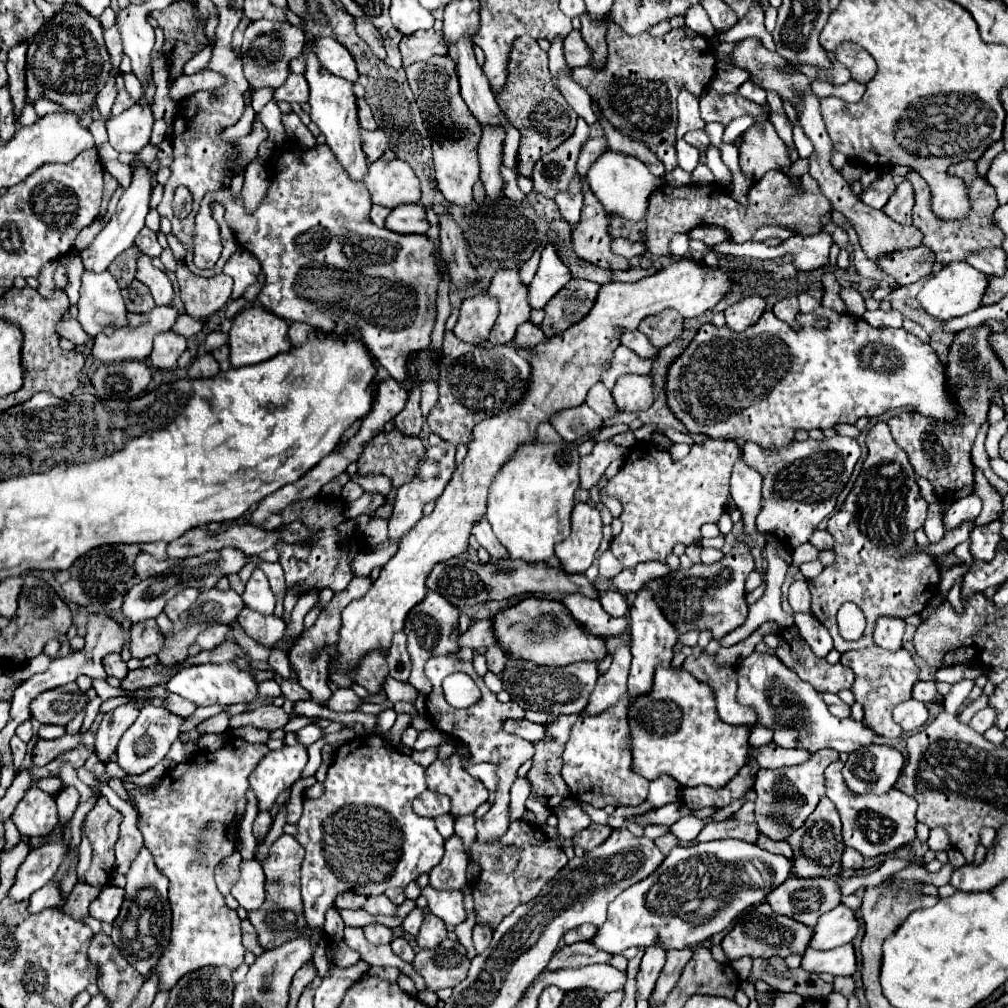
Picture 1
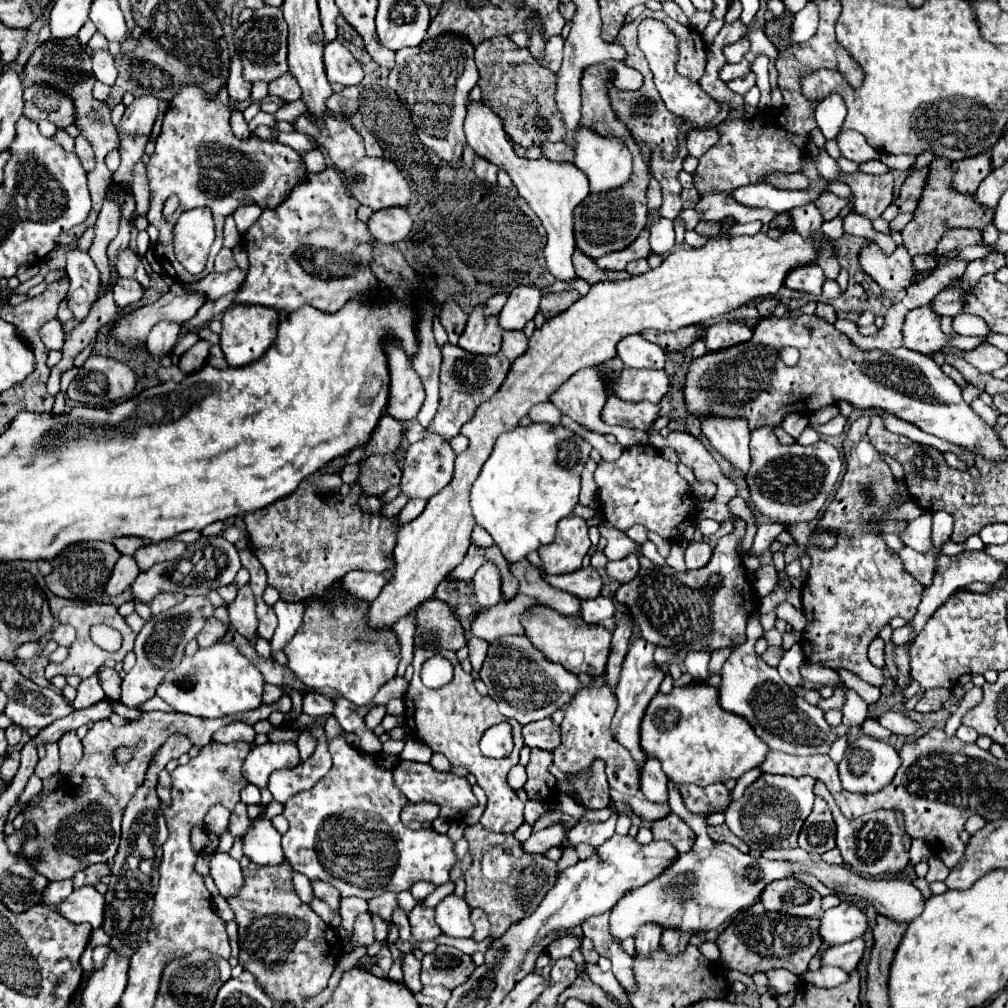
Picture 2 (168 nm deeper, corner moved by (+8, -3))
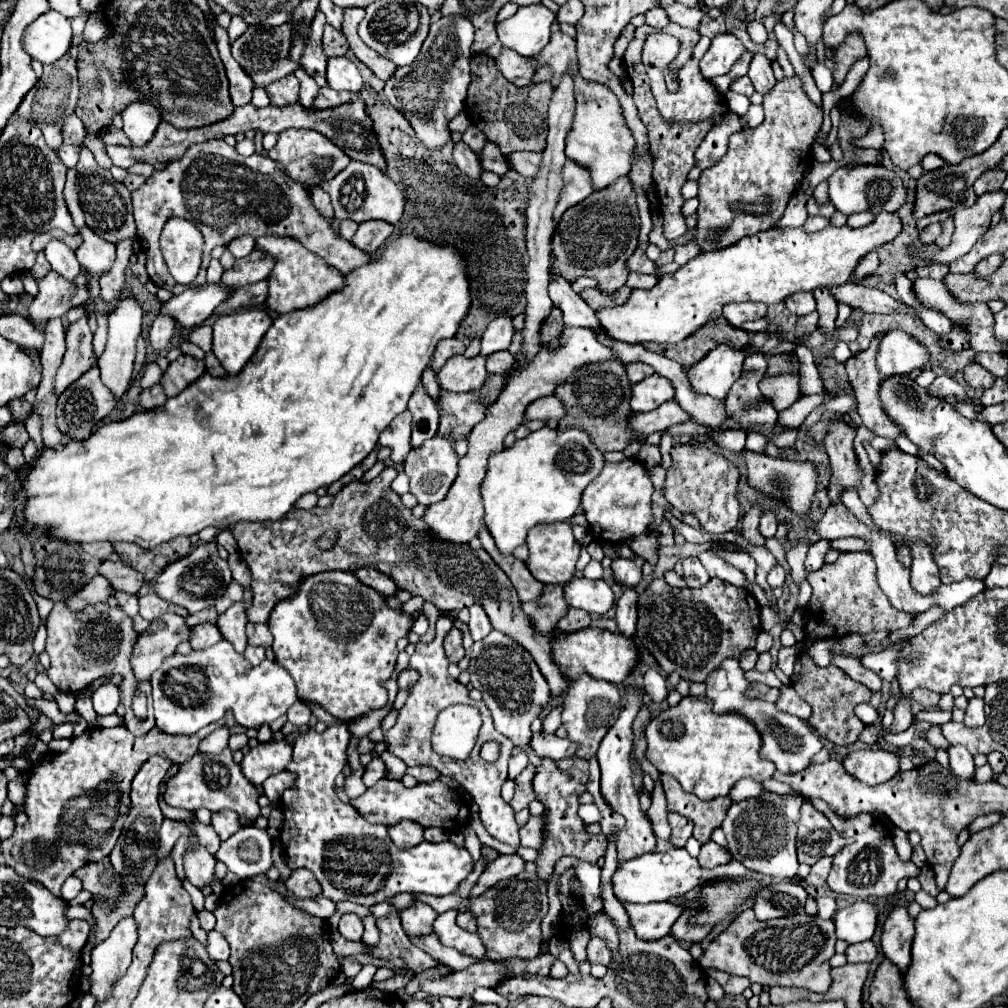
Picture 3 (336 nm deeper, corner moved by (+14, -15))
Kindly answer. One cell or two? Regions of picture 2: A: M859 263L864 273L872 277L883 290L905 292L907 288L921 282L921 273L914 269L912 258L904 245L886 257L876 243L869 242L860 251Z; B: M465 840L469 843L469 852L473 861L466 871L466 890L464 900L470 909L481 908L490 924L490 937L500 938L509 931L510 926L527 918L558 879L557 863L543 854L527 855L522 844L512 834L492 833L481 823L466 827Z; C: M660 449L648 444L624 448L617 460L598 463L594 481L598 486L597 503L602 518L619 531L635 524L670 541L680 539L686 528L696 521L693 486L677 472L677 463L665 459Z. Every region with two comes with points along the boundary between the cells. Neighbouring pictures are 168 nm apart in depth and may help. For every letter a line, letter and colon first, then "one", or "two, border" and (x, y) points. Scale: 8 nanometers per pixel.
A: one
B: one
C: one

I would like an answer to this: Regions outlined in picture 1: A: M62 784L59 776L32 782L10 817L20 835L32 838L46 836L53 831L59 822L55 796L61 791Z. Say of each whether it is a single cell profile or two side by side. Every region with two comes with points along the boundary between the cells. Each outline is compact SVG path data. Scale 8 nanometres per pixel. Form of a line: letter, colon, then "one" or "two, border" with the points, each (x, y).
A: two, border (31, 786), (35, 783), (54, 796)

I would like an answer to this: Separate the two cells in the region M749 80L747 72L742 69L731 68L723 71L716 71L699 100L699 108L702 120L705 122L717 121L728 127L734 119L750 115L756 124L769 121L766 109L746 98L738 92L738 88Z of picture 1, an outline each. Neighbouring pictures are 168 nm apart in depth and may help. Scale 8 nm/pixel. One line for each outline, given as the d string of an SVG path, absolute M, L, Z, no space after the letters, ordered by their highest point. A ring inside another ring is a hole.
M731 66L731 68L725 71L716 71L711 79L709 88L714 89L715 93L719 93L719 96L725 96L737 93L738 88L748 80L749 76L747 72Z
M707 88L699 100L699 108L702 120L705 122L717 121L724 127L728 127L734 119L745 115L753 117L756 124L769 121L769 115L762 105L743 98L739 93L719 96L714 89Z

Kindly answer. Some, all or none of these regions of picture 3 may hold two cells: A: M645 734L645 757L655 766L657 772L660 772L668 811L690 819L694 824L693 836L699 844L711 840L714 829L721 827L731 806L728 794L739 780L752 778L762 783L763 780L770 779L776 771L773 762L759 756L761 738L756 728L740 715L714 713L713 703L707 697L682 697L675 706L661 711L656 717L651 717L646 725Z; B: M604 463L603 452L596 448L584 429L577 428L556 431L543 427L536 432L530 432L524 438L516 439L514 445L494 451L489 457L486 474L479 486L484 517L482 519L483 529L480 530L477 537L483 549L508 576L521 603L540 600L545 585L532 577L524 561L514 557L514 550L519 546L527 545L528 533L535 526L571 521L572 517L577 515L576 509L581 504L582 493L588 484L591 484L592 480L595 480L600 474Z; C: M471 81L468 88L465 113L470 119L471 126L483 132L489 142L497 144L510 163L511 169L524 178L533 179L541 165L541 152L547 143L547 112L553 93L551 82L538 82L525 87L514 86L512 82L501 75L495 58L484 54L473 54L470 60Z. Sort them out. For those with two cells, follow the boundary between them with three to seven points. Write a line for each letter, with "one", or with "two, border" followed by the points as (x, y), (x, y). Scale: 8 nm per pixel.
A: two, border (661, 775), (668, 773), (681, 787), (700, 799), (727, 796)
B: two, border (483, 529), (485, 528), (491, 535), (495, 546), (500, 552), (512, 555)
C: two, border (540, 153), (537, 151), (519, 150), (507, 156)

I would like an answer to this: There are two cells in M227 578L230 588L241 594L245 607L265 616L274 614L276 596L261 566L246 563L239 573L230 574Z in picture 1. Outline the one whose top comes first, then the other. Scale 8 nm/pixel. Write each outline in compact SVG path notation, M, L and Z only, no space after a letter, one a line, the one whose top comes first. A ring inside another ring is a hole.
M251 562L246 563L239 573L233 573L227 576L229 579L230 588L234 589L236 593L242 594L244 592L246 583L250 580L252 572L255 569L255 565Z
M255 566L241 596L245 607L265 616L274 614L276 596L272 591L269 578L266 577L266 573L263 573L261 566Z

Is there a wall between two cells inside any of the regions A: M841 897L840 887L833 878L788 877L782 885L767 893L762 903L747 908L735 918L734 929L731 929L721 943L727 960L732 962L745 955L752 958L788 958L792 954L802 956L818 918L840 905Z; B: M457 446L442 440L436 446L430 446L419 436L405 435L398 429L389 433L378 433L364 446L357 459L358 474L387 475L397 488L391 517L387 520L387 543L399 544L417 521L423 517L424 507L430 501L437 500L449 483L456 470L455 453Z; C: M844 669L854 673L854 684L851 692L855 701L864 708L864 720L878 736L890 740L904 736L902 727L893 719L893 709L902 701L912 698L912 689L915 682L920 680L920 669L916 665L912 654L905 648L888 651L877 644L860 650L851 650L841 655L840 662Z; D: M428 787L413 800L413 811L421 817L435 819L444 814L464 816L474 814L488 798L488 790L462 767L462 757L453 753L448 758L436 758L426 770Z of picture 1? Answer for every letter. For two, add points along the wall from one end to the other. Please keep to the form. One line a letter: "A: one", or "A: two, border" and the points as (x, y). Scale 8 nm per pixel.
A: two, border (765, 899), (769, 906), (778, 914), (789, 916), (799, 923), (812, 928)
B: two, border (427, 444), (425, 458), (419, 464), (416, 475), (408, 483), (401, 484), (397, 488)
C: one
D: two, border (427, 788), (445, 794), (449, 798), (451, 813)

